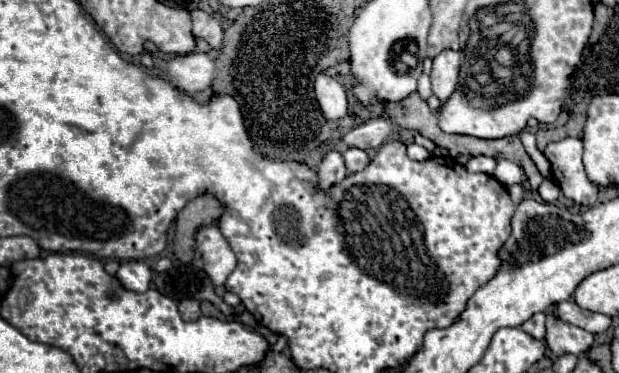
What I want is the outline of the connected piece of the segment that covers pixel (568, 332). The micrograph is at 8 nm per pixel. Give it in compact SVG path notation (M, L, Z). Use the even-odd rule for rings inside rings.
M547 311L547 337L545 337L545 343L551 349L551 353L555 353L557 357L561 357L565 353L581 355L581 353L589 351L589 347L593 345L593 335L585 329L579 329L571 323L561 321L551 311Z

